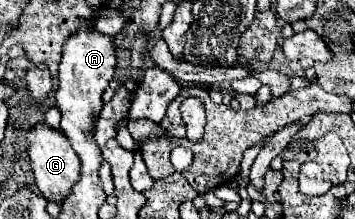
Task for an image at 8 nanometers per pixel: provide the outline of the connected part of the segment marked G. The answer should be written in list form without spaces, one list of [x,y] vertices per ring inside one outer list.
[[[39,125],[33,127],[27,133],[27,145],[29,145],[29,157],[31,157],[31,167],[33,167],[33,175],[35,175],[35,183],[41,191],[41,195],[47,201],[55,201],[61,203],[73,189],[73,185],[79,181],[79,157],[73,153],[67,137],[61,131],[55,131],[47,125]]]

